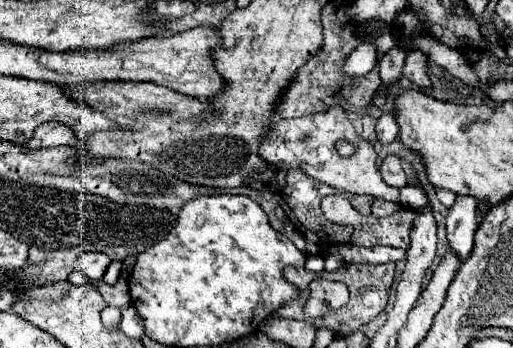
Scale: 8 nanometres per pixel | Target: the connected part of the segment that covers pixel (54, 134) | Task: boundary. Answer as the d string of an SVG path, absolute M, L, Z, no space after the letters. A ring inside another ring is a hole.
M49 121L49 123L43 123L37 127L37 135L33 135L33 139L29 143L25 143L25 147L29 147L29 149L59 147L59 145L67 145L73 137L75 137L73 127L69 127L65 123Z

